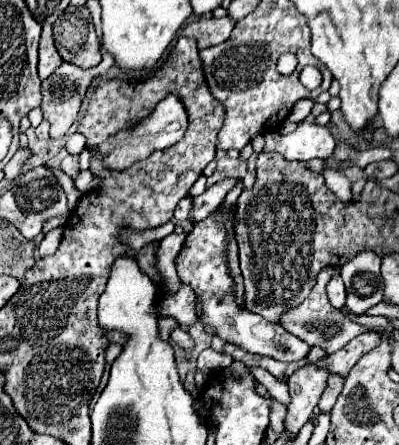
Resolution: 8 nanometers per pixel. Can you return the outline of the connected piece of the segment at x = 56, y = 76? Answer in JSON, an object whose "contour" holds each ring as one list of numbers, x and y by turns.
{"contour":[[102,47,102,63,96,65,94,69,80,69,72,63,62,63,46,81,42,81,42,111,44,111,44,119,50,123,50,139,58,139,58,137,64,137,66,131,70,129,70,125,76,121,78,117,78,109,80,109,80,103,86,95,86,89,90,85,90,81,96,77,96,75,104,75,112,65,114,65,114,57]]}

